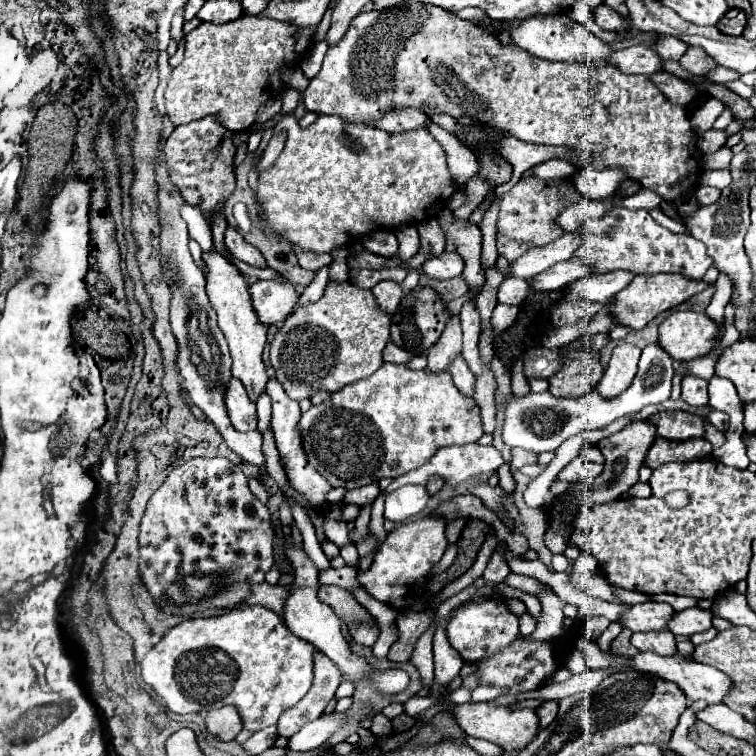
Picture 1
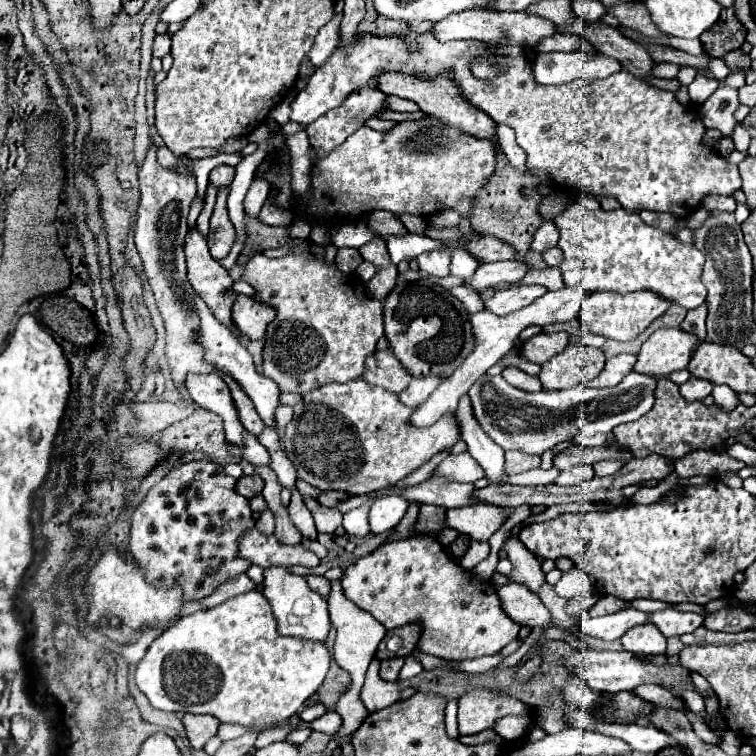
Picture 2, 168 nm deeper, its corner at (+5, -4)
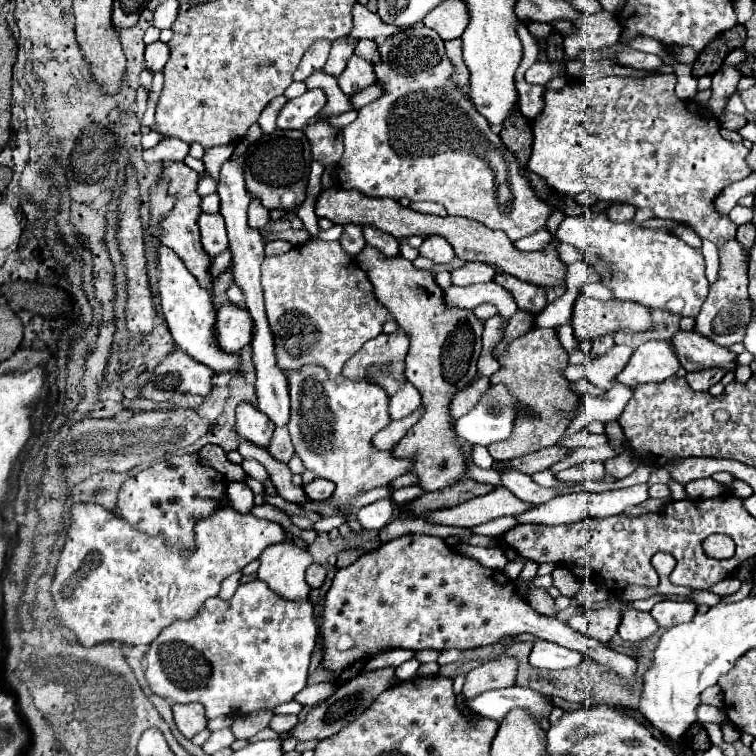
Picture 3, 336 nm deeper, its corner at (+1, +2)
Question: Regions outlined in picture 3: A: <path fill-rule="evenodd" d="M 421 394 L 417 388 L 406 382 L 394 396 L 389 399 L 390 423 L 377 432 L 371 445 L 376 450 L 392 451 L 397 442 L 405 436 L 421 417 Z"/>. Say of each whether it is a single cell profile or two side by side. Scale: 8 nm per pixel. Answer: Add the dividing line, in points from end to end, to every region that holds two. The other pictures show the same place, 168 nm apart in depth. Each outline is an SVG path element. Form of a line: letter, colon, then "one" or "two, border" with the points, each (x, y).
A: two, border (419, 407), (408, 415), (390, 421)

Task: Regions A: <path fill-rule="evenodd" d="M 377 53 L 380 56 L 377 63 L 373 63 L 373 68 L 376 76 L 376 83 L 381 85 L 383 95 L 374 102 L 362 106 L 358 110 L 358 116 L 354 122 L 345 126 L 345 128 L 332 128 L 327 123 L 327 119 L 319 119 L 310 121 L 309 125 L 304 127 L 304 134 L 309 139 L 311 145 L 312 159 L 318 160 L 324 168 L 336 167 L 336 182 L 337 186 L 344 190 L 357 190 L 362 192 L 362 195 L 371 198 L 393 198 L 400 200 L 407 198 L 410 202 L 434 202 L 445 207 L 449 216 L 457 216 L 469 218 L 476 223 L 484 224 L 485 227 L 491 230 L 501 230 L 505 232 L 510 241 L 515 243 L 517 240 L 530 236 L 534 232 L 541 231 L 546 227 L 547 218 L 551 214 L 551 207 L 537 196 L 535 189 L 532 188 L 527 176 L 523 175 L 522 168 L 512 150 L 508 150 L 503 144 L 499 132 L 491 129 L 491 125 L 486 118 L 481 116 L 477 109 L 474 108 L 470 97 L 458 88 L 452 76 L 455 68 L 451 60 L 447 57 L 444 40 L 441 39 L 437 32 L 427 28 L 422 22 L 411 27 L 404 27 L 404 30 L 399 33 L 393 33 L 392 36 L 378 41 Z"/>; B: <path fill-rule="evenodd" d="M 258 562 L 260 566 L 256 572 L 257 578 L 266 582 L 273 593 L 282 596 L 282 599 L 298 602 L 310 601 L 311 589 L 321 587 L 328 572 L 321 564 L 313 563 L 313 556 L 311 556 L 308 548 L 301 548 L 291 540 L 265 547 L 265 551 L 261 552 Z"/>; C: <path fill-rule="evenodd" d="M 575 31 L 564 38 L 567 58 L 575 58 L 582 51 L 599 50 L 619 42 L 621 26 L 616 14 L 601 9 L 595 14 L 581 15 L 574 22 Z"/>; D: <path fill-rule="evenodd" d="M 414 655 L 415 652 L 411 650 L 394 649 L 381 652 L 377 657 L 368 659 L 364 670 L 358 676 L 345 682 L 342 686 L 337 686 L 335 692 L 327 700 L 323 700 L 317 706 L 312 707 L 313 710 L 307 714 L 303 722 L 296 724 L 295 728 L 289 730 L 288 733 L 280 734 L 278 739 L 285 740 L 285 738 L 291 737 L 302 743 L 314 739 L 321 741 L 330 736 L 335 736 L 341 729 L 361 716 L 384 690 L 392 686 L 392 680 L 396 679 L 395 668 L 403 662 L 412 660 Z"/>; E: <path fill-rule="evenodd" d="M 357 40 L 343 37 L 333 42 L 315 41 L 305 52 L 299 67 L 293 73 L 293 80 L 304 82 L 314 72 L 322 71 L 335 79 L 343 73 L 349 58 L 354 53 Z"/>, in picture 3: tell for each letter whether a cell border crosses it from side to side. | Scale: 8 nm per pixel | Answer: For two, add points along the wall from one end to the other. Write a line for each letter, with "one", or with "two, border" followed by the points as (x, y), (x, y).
A: two, border (342, 129), (343, 149), (340, 158), (335, 164), (336, 166)
B: two, border (312, 562), (304, 571), (304, 579), (312, 588)
C: one
D: two, border (394, 668), (392, 666), (385, 666), (363, 670)
E: two, border (332, 42), (328, 58), (322, 66), (322, 70)

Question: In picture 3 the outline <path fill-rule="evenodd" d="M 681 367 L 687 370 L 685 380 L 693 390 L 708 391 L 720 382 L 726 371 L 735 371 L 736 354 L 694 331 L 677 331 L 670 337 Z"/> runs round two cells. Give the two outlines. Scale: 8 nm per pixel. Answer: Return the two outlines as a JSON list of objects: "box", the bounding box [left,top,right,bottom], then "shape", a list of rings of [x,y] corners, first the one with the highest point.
[{"box":[670,331,736,372],"shape":[[[677,331],[670,337],[671,345],[681,367],[687,372],[707,368],[722,368],[726,371],[735,371],[736,354],[728,347],[719,346],[694,331]]]},{"box":[684,368,726,391],"shape":[[[707,368],[689,372],[684,377],[693,390],[708,391],[711,386],[723,379],[725,373],[726,370],[722,370],[722,368]]]}]

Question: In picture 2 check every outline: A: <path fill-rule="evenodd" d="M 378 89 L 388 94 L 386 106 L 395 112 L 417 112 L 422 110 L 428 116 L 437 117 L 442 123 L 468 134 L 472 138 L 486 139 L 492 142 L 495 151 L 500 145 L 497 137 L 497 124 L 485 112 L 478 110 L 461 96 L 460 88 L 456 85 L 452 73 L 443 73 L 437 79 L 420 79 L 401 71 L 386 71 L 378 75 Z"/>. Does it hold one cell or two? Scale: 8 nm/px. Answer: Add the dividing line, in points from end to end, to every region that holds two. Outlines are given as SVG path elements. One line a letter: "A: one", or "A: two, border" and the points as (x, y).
A: two, border (388, 95), (393, 94), (405, 97), (413, 101), (419, 108)

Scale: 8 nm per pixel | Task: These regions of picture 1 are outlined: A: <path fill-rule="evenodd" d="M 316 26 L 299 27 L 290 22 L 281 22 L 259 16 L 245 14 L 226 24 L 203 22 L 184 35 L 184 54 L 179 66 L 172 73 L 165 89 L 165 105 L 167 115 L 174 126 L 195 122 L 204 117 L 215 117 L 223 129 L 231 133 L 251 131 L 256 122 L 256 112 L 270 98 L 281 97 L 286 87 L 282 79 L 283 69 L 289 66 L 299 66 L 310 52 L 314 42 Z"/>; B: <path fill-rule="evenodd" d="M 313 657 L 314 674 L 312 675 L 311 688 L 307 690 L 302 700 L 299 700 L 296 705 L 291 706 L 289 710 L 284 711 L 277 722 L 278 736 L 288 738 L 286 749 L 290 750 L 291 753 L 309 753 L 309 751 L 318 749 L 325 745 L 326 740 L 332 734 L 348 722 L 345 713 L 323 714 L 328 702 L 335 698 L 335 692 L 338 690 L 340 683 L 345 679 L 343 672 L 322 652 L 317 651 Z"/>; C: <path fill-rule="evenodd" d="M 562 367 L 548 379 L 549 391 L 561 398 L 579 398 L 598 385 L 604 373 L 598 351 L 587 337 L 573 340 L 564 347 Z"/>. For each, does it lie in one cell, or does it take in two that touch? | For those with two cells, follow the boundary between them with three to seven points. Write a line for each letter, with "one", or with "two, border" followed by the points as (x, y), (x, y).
A: one
B: two, border (323, 715), (309, 720), (289, 738)
C: one

